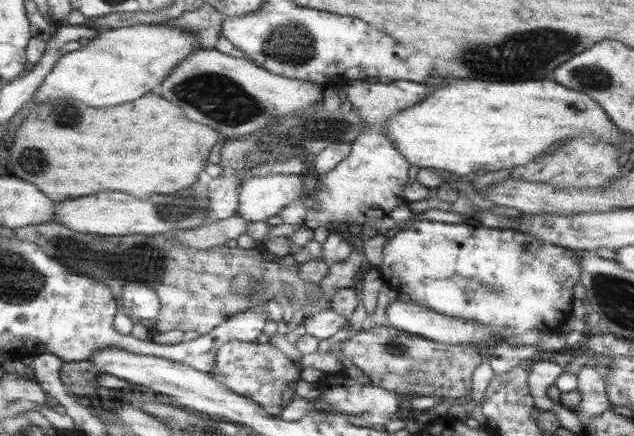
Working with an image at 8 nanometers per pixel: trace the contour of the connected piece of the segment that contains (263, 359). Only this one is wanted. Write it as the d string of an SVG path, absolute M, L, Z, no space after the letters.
M229 340L223 342L217 348L217 357L214 368L210 371L212 376L223 387L237 395L245 396L254 401L259 407L264 408L269 415L277 416L281 411L281 391L289 383L296 383L299 379L299 371L293 361L282 351L277 350L268 342L245 342L241 340Z

